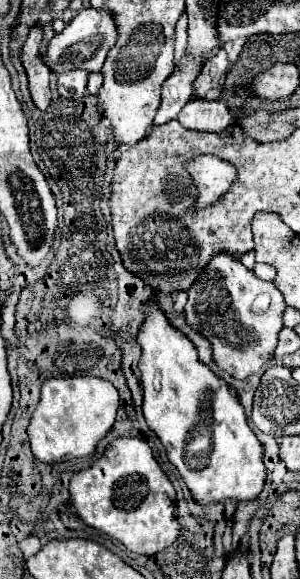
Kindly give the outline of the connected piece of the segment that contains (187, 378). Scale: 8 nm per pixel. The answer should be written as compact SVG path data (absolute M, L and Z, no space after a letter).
M154 307L146 311L146 323L142 325L138 341L142 347L142 361L138 367L142 373L142 389L144 389L142 411L146 423L166 447L168 459L178 467L184 483L192 493L192 499L200 505L224 503L226 499L232 499L236 503L258 499L266 483L266 465L262 461L264 447L254 435L254 431L248 427L244 407L240 405L238 397L230 393L226 381L216 377L208 365L198 361L198 353L192 341L178 329L174 329L164 317L164 313L154 311Z

